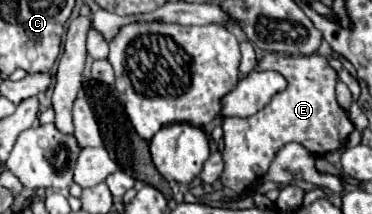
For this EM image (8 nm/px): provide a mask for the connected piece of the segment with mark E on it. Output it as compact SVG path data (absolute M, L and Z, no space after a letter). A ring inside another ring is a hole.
M266 54L256 70L276 70L290 84L288 90L276 94L260 112L248 118L224 118L224 172L222 184L234 192L244 192L256 178L268 172L276 152L288 142L300 142L312 154L324 156L346 144L348 134L354 130L350 118L336 102L338 72L328 64L328 58L312 54L300 58L288 58L282 54Z

